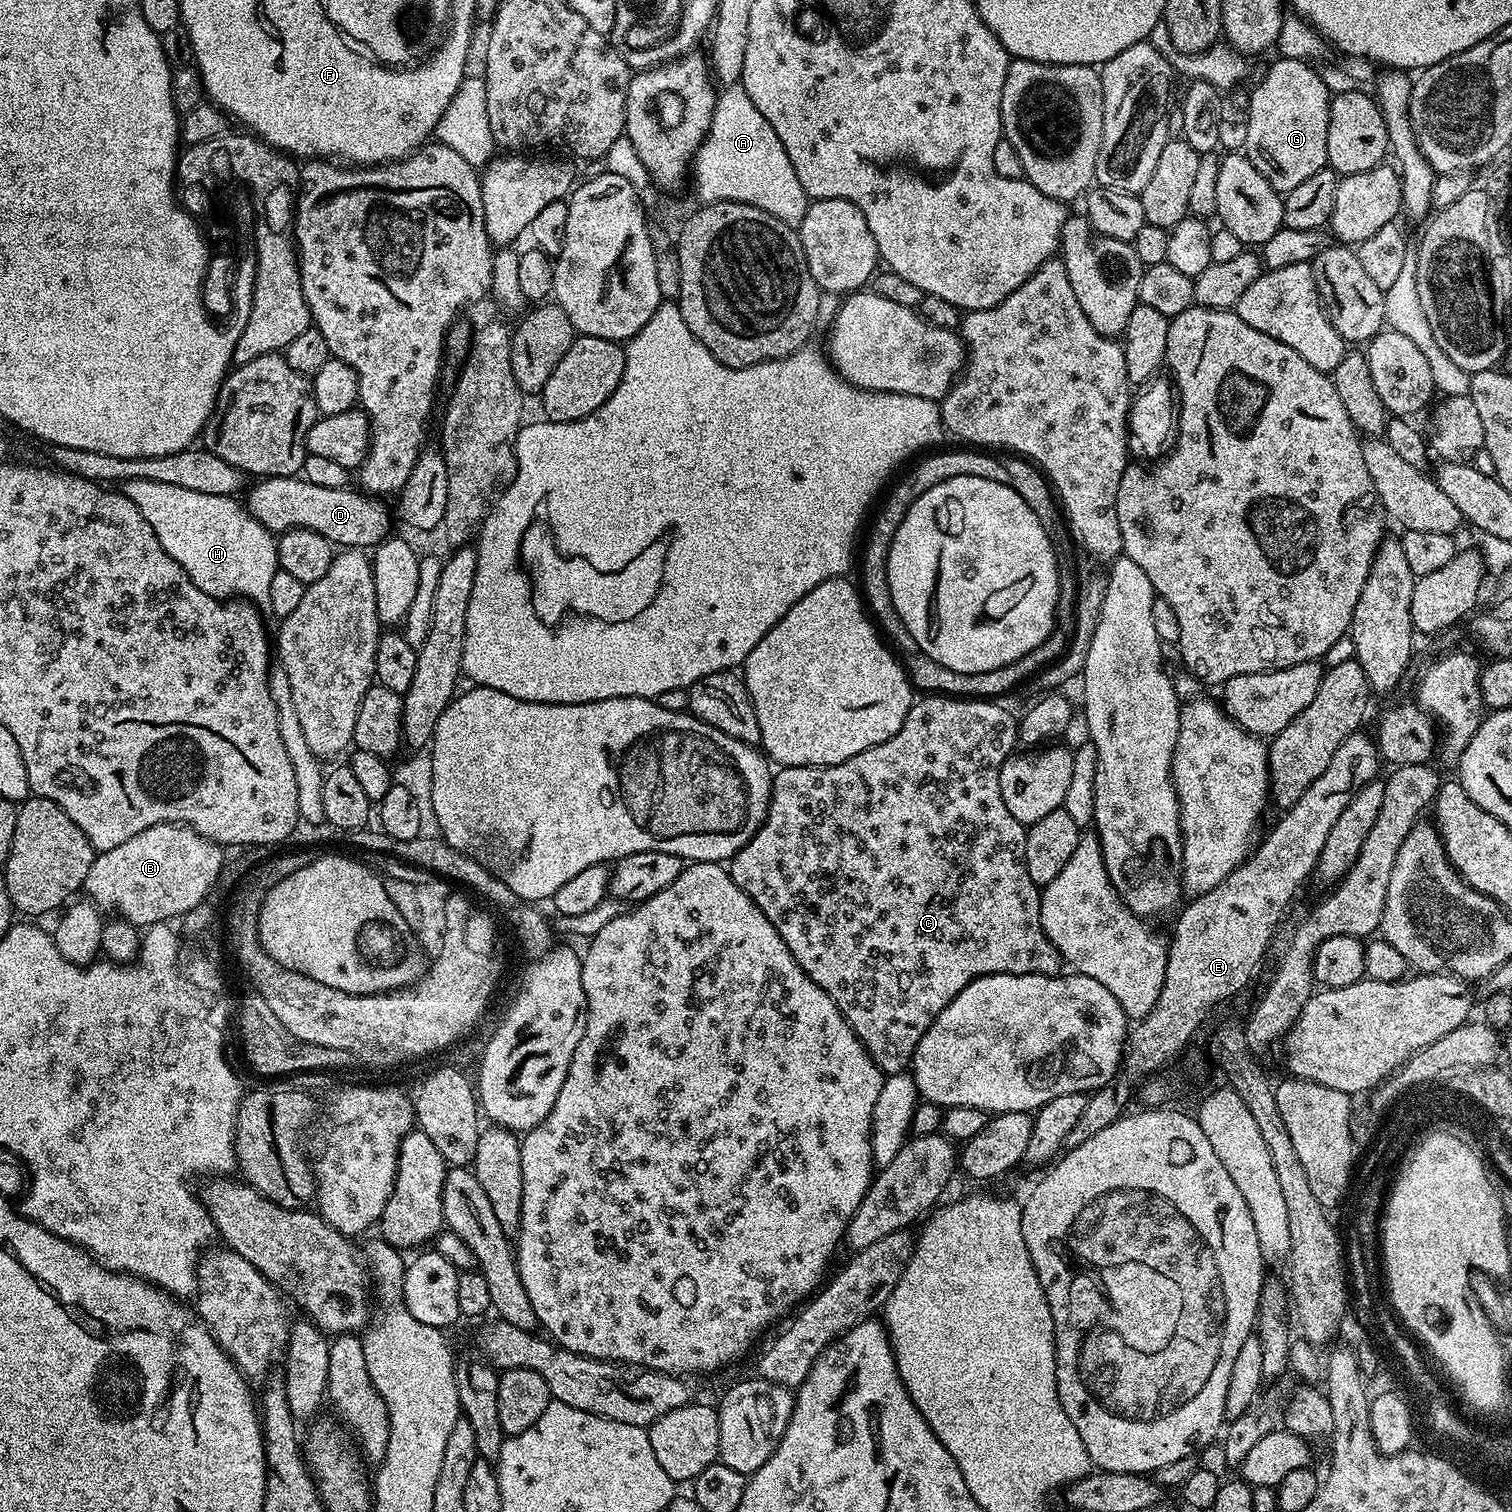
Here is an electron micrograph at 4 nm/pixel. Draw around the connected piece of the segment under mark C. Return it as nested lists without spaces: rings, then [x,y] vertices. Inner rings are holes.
[[[924,694],[913,703],[912,709],[906,714],[906,722],[902,722],[902,730],[898,730],[898,734],[894,734],[894,738],[886,738],[886,742],[882,742],[878,746],[870,746],[870,750],[862,750],[862,754],[854,754],[854,758],[841,764],[831,764],[825,768],[781,767],[780,772],[777,771],[772,777],[772,797],[764,825],[757,830],[754,838],[750,838],[750,842],[746,842],[746,846],[742,846],[742,850],[736,852],[730,861],[730,871],[736,885],[756,903],[758,910],[762,910],[762,914],[766,914],[766,918],[770,918],[774,930],[778,930],[778,934],[782,934],[782,942],[786,942],[790,954],[794,954],[798,966],[802,966],[802,970],[806,970],[809,978],[818,982],[818,986],[822,986],[822,990],[826,990],[826,994],[830,994],[830,998],[834,998],[838,1010],[844,1015],[846,1022],[854,1030],[854,1034],[864,1043],[865,1050],[870,1054],[873,1062],[880,1067],[880,1071],[884,1073],[885,1077],[897,1076],[899,1072],[905,1071],[911,1065],[912,1055],[922,1038],[922,1034],[926,1034],[926,1030],[930,1030],[930,1026],[938,1018],[938,1014],[942,1014],[942,1010],[946,1010],[946,1006],[950,1006],[950,1002],[954,998],[958,998],[958,994],[962,990],[966,990],[966,986],[970,986],[970,982],[983,976],[993,976],[999,972],[1055,976],[1061,971],[1060,951],[1056,949],[1055,943],[1048,939],[1040,921],[1041,889],[1030,878],[1030,870],[1026,870],[1026,838],[1028,834],[1025,825],[1020,824],[1018,818],[1014,818],[1014,814],[1010,814],[1010,810],[1006,810],[1006,802],[1002,802],[1000,771],[1004,763],[1008,761],[1008,757],[1013,755],[1015,748],[1012,747],[1017,747],[1018,720],[1015,715],[1012,717],[1000,704],[1003,703],[993,702],[988,698],[957,698],[939,694]]]

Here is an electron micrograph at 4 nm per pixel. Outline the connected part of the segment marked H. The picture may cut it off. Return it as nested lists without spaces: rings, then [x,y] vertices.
[[[125,480],[122,491],[138,510],[142,510],[142,518],[150,522],[150,530],[158,538],[162,550],[174,558],[186,570],[190,582],[198,586],[206,594],[216,600],[231,600],[243,598],[256,605],[257,608],[267,609],[270,602],[270,581],[278,571],[277,537],[258,518],[248,513],[239,499],[218,494],[198,494],[198,490],[186,490],[186,486],[169,486],[166,482],[150,482],[149,480]]]

